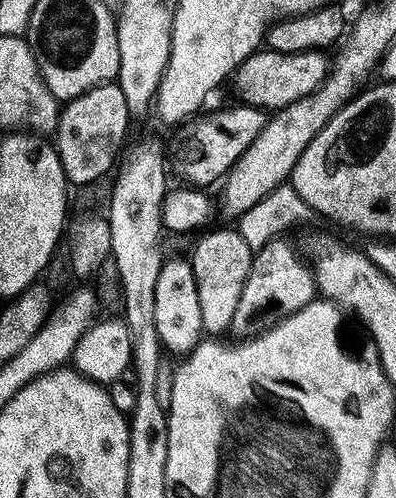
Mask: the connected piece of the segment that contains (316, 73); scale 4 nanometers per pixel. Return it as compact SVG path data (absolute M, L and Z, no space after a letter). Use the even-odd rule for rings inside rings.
M263 47L247 56L233 74L235 89L242 100L249 105L256 105L264 111L276 111L289 107L301 99L310 97L323 85L329 72L328 54L318 49L304 53L274 53Z

